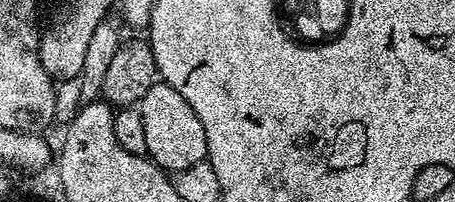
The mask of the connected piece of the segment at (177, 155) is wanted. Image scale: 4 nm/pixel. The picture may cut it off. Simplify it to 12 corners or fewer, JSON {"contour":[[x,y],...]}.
{"contour":[[172,86],[144,94],[146,156],[173,174],[206,159],[204,126]]}

